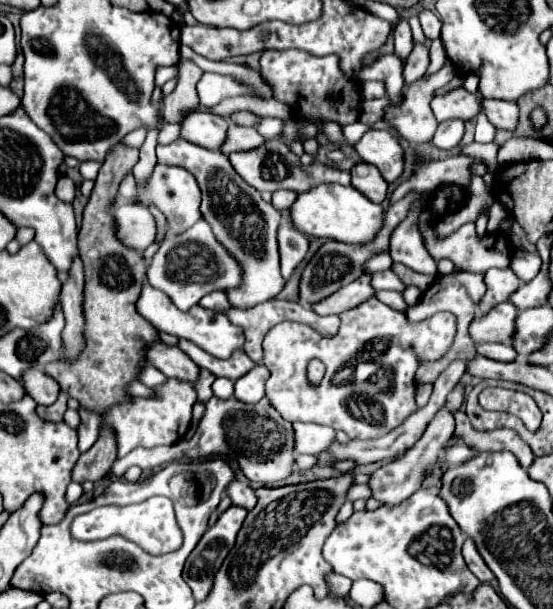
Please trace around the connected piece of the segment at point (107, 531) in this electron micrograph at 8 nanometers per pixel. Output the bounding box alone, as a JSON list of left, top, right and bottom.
[71,496,183,556]

